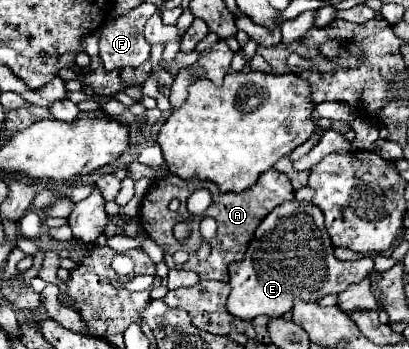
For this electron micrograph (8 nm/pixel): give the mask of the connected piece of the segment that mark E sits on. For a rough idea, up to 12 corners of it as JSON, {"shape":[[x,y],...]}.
{"shape":[[313,202],[279,204],[243,260],[227,310],[277,318],[367,278],[337,260]]}

